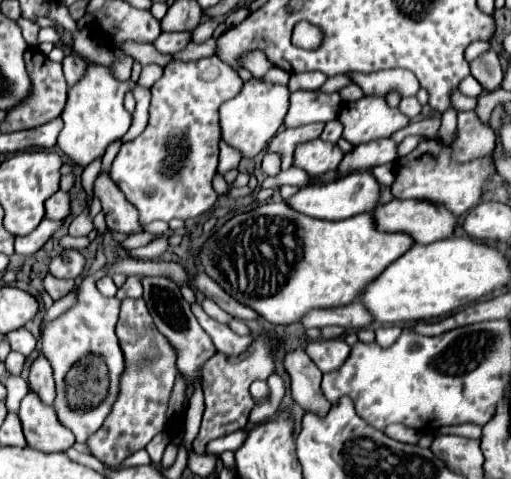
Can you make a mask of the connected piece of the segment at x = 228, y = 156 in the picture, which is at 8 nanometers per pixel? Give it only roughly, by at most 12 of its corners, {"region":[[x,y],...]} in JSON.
{"region":[[220,140],[220,164],[218,174],[238,168],[240,152],[222,144]]}

